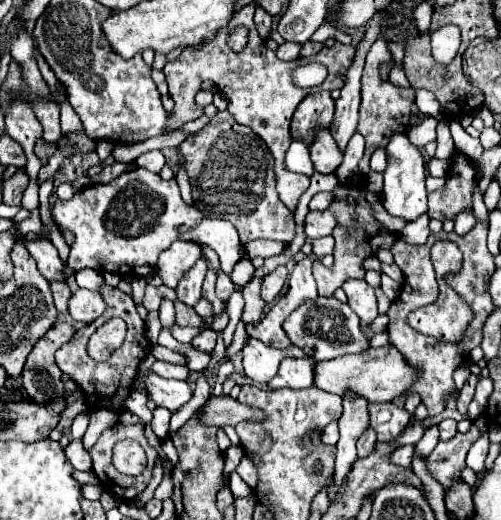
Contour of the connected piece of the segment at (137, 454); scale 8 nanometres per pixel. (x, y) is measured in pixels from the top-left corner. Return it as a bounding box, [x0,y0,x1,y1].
[113,440,147,476]

